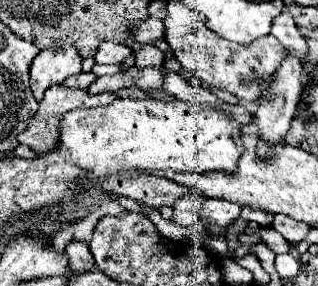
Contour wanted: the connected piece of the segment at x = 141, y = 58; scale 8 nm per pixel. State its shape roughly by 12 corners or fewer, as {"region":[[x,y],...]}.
{"region":[[154,45],[136,51],[136,67],[160,67],[164,53]]}

